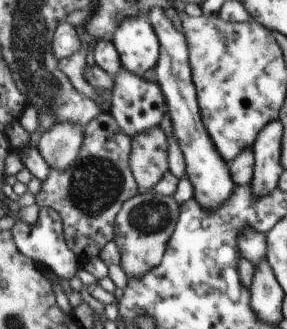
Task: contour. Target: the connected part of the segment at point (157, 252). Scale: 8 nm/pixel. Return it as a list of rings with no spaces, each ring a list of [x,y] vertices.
[[[152,190],[140,191],[128,199],[115,217],[114,243],[118,247],[120,267],[130,277],[142,277],[162,262],[166,245],[174,233],[179,217],[179,205],[173,196],[160,195]]]

